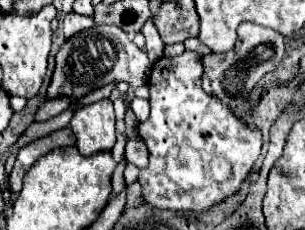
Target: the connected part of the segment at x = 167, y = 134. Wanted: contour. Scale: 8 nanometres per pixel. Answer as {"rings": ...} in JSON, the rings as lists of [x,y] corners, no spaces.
{"rings":[[[185,50],[181,56],[175,58],[163,56],[161,60],[157,60],[149,76],[151,114],[137,128],[139,138],[145,142],[149,150],[149,164],[139,172],[139,184],[143,202],[157,210],[191,210],[191,212],[211,210],[213,206],[221,204],[223,200],[239,192],[239,188],[251,174],[261,154],[263,146],[261,132],[251,130],[241,118],[233,114],[233,110],[227,104],[207,94],[201,88],[201,74],[203,64],[199,62],[199,54]]]}

